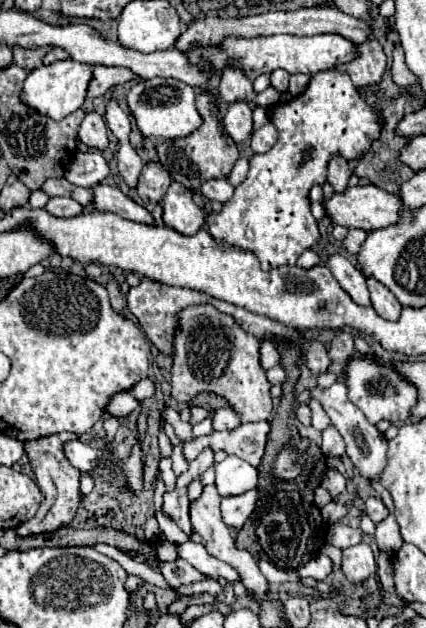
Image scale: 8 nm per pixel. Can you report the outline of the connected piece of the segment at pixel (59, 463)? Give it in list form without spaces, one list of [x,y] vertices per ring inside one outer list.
[[[60,432],[60,434],[54,434],[54,436],[46,436],[46,438],[38,438],[38,440],[30,440],[24,444],[24,452],[30,460],[30,466],[36,474],[38,480],[44,478],[50,478],[54,488],[56,488],[56,498],[54,502],[50,504],[50,508],[46,510],[46,516],[40,520],[40,522],[24,522],[16,528],[16,532],[20,536],[32,536],[32,534],[42,534],[42,532],[54,532],[58,530],[60,526],[66,526],[68,522],[72,522],[74,514],[76,514],[76,508],[80,504],[81,492],[78,488],[78,482],[80,482],[81,472],[76,470],[64,456],[62,452],[62,444],[68,442],[68,440],[76,440],[78,436],[72,434],[72,432]]]

